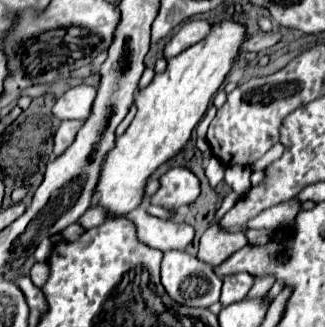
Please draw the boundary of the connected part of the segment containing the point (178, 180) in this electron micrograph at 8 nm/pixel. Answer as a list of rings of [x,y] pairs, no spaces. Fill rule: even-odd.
[[[170,168],[160,178],[160,190],[152,196],[152,202],[176,210],[184,204],[192,204],[198,194],[200,180],[188,168]]]

